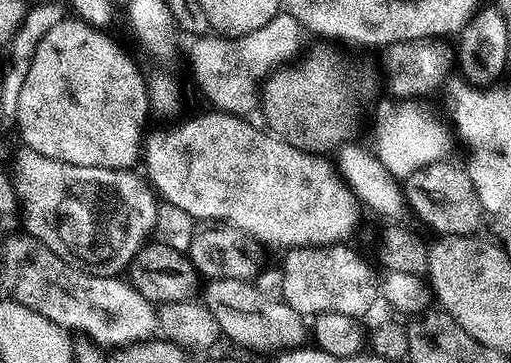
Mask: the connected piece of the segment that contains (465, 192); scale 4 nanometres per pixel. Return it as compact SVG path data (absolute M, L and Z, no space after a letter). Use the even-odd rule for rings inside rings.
M442 161L420 167L404 180L405 201L410 212L414 211L427 226L441 237L453 235L476 236L481 227L483 212L479 193L475 193L475 185L471 181L468 170L464 166L456 167L453 163Z

